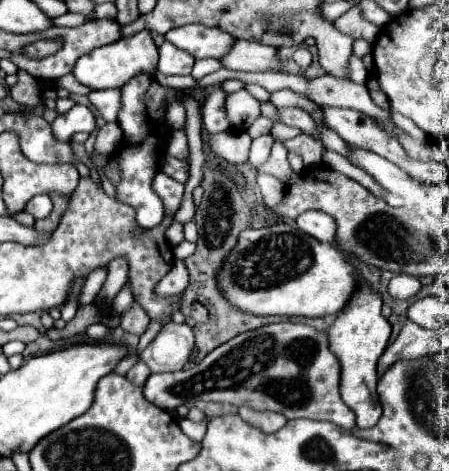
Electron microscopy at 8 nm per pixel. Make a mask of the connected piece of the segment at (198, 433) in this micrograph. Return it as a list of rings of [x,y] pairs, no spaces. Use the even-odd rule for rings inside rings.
[[[180,419],[178,425],[180,425],[180,429],[182,429],[188,437],[192,437],[192,441],[198,441],[198,443],[200,443],[200,441],[204,439],[206,423],[194,423],[194,421],[190,421],[190,419]]]

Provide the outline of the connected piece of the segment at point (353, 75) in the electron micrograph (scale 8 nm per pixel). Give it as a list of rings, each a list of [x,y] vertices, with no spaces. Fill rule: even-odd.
[[[350,55],[350,59],[348,59],[348,77],[354,83],[366,83],[366,77],[368,77],[366,67],[364,67],[362,59],[358,59],[356,55]]]

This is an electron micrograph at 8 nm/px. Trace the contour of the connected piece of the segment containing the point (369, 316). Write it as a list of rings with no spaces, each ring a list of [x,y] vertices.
[[[360,281],[356,293],[350,299],[350,305],[336,317],[334,325],[328,329],[330,335],[330,349],[336,353],[340,365],[342,365],[342,379],[340,379],[340,393],[346,405],[356,415],[356,427],[358,429],[370,429],[378,423],[382,415],[382,407],[376,397],[378,387],[378,361],[384,353],[388,339],[390,339],[390,323],[382,315],[382,297],[370,287]]]

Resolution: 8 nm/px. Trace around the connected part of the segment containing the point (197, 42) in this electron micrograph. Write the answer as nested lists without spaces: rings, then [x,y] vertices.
[[[184,25],[172,29],[166,39],[190,53],[194,59],[204,59],[204,57],[214,57],[220,59],[226,51],[228,45],[232,45],[234,37],[228,37],[220,33],[220,29],[210,29],[204,25]]]

